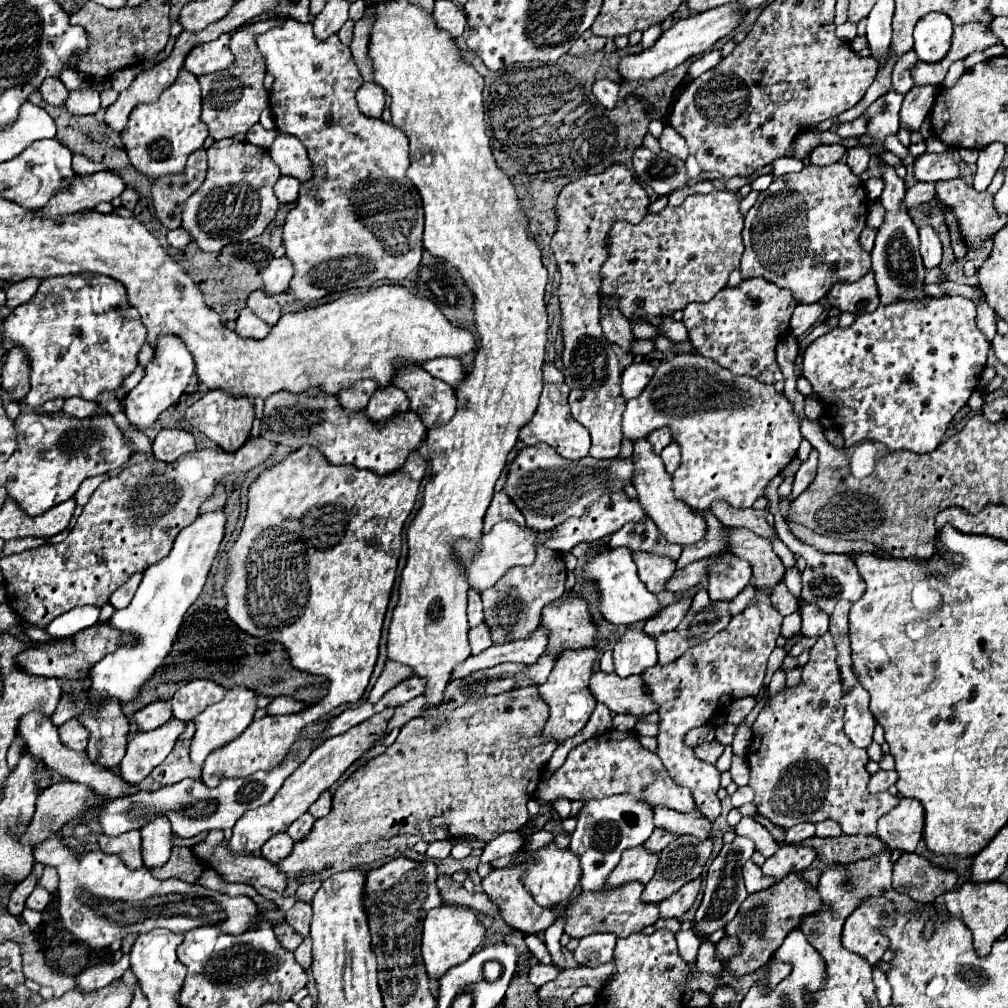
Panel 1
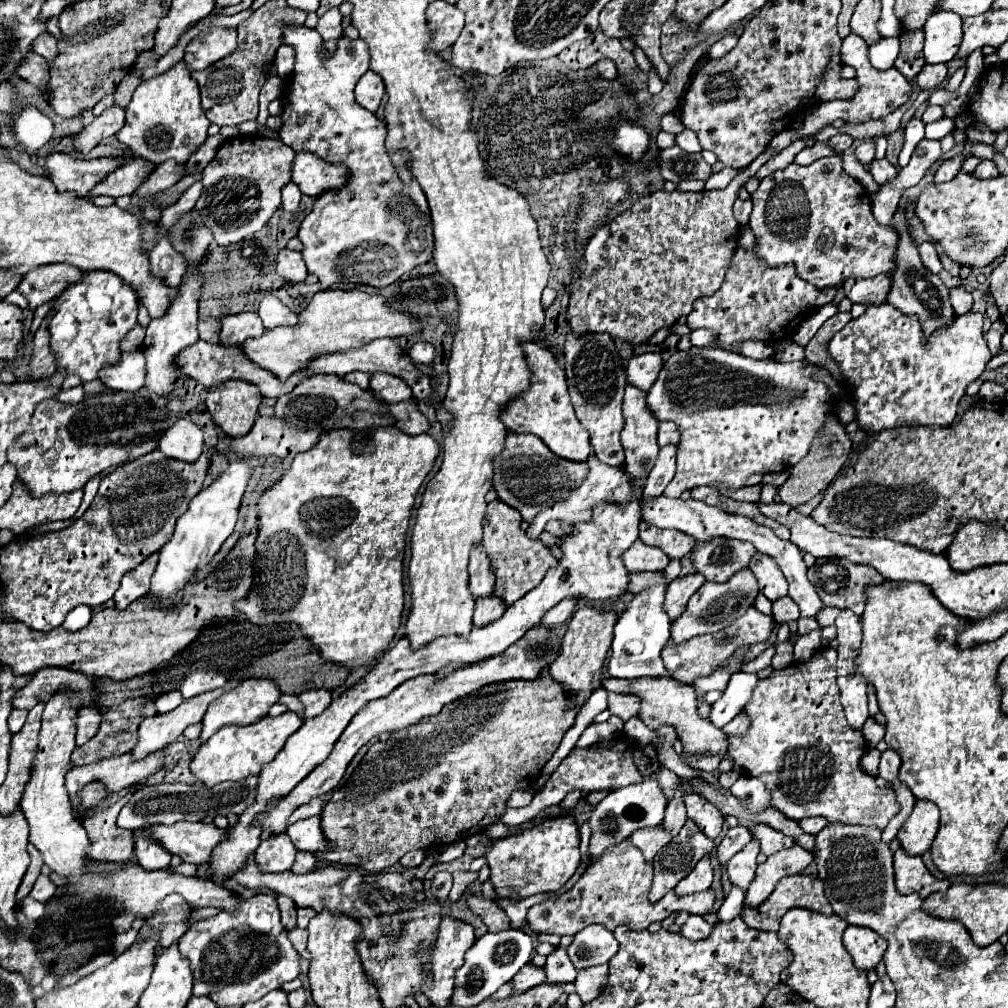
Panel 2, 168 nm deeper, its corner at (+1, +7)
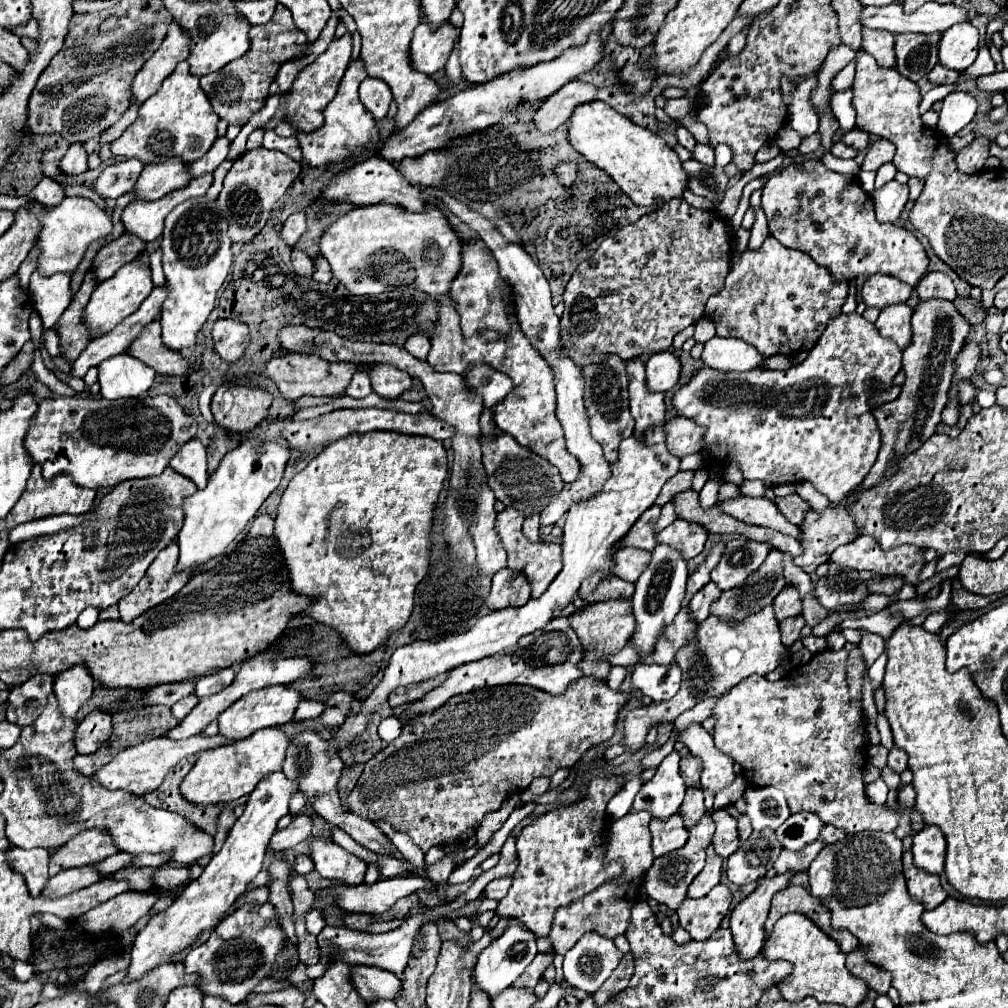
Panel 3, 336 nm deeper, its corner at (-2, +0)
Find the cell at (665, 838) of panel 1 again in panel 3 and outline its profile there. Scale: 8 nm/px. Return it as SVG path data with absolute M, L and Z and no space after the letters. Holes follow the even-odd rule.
M689 787L683 805L679 807L679 815L683 817L683 823L687 829L691 829L703 815L705 815L705 805L703 805L703 791Z

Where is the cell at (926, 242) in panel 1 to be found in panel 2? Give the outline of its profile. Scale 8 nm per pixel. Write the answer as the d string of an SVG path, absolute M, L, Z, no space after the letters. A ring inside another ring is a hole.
M924 242L924 244L920 246L920 260L922 260L922 264L924 264L932 274L940 274L940 272L942 272L942 262L940 262L938 252L936 252L936 248L934 248L932 242Z

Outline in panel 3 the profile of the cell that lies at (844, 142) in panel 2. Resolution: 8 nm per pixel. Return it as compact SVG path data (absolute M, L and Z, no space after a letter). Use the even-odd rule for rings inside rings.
M853 129L853 131L845 133L841 141L847 143L849 147L855 147L855 151L863 151L863 149L867 149L867 145L869 145L869 133L859 131L859 129Z

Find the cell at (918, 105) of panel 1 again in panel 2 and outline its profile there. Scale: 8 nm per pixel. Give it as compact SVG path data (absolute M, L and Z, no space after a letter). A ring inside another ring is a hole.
M926 64L918 74L916 82L922 90L930 90L942 86L946 76L948 76L948 64Z

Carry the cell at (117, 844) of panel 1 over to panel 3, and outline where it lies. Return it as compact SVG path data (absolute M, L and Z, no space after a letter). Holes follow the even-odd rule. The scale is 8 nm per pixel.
M103 827L87 829L87 831L81 831L79 835L75 835L75 839L65 843L51 855L49 875L55 875L55 873L59 873L63 869L71 869L71 867L99 863L115 853L121 853L121 851L115 847L115 843L111 843L111 835L107 835L103 831Z

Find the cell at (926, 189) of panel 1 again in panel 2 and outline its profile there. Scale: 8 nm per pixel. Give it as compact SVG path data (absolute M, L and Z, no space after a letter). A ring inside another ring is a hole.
M966 150L964 152L958 152L956 156L944 160L938 170L934 172L934 182L946 182L950 180L952 176L956 176L960 172L960 166L962 166L962 160L966 160Z

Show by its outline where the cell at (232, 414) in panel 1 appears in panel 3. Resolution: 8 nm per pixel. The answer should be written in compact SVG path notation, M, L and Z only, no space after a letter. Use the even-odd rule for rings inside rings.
M221 385L211 401L215 423L225 431L245 437L265 417L273 397L261 387Z

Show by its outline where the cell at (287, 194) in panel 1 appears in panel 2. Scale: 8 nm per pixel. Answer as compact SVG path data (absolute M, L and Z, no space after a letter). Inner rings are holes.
M294 182L286 184L284 190L282 190L282 208L284 208L286 212L296 212L296 208L298 208L298 204L300 204L300 198L302 198L300 188L298 188Z

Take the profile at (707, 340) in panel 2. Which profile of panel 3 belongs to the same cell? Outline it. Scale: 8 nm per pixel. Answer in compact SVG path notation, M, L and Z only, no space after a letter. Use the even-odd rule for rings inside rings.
M733 337L709 339L705 343L701 359L707 367L715 367L721 371L749 371L765 361L759 351L755 351L755 347Z

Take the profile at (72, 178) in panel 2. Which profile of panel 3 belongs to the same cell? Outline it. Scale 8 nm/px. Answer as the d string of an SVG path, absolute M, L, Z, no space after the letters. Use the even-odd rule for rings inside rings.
M139 159L117 161L103 169L103 173L95 179L91 189L103 199L117 199L127 191L131 191L141 171L143 171L143 163Z

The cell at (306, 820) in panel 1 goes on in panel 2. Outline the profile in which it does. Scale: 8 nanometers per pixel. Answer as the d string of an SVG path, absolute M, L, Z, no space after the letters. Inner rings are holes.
M312 816L308 820L298 820L296 824L290 824L286 834L290 836L292 844L298 850L306 850L312 854L328 850L328 842L326 842L322 826L320 826L320 816Z

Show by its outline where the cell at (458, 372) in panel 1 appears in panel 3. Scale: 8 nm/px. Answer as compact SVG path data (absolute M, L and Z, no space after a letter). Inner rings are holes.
M413 335L413 337L407 339L407 343L405 343L405 349L407 349L413 357L423 359L423 361L427 359L429 347L431 347L431 341L429 341L429 337L425 337L425 335Z

